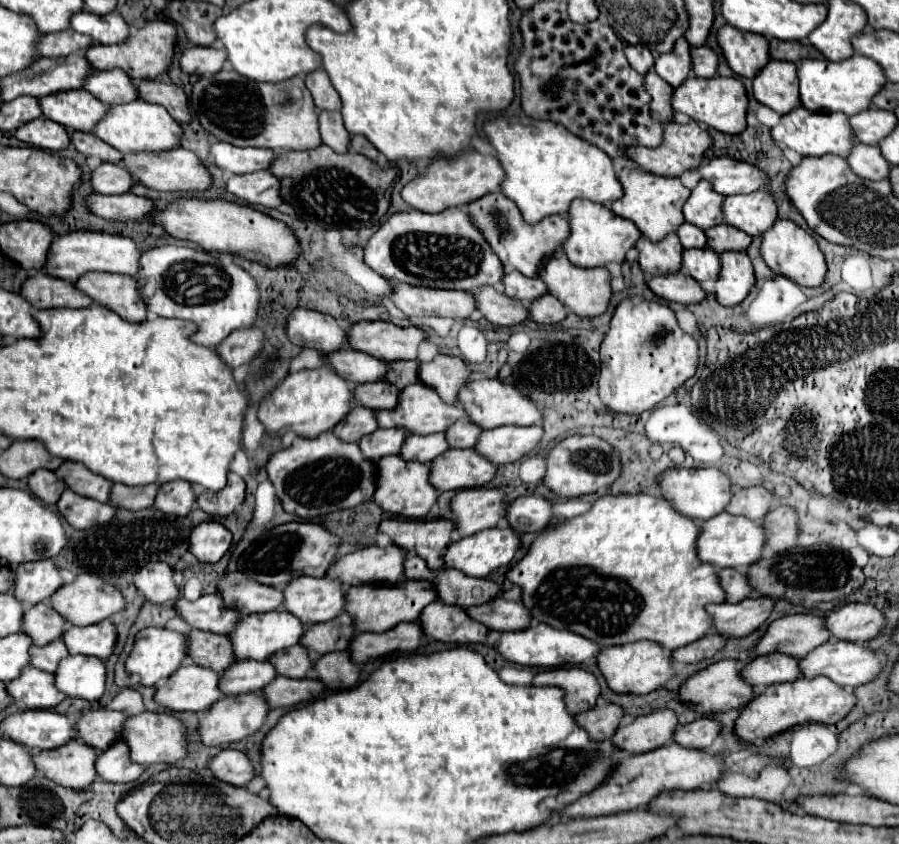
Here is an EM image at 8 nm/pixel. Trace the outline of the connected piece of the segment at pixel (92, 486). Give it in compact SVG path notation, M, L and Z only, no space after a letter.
M65 461L59 469L55 469L55 475L65 483L67 489L75 491L77 495L97 499L101 503L109 501L109 491L111 491L111 481L107 481L101 475L91 473L85 465Z

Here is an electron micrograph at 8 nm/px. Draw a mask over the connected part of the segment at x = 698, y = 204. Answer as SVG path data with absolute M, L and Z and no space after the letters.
M705 179L699 181L699 185L691 191L691 197L687 199L683 207L685 221L689 221L691 225L697 225L703 231L707 231L709 227L721 225L725 221L723 211L721 211L723 201L725 197L713 191L709 181Z

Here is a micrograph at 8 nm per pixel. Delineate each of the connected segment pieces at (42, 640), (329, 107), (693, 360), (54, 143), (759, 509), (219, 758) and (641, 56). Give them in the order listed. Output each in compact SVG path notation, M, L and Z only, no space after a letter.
M37 603L25 611L23 631L33 639L33 645L47 645L61 637L65 631L65 619L47 603Z
M317 69L305 77L305 85L313 95L313 101L317 109L321 111L339 111L341 99L337 91L333 91L333 85L329 83L329 75L325 75L323 69Z
M625 299L617 305L611 319L611 327L601 343L601 375L599 375L599 397L615 413L643 413L653 409L665 397L675 393L697 369L699 347L697 339L681 331L675 313L657 301L635 301Z
M39 117L19 127L15 131L15 137L31 147L47 149L47 151L61 151L61 149L67 149L71 143L67 127L61 127L55 121L45 117Z
M745 487L733 493L729 507L725 509L731 515L743 515L753 521L761 521L773 505L773 495L765 487Z
M223 749L219 755L211 757L207 761L207 769L213 773L215 779L235 785L235 787L247 785L251 777L255 775L253 765L247 759L247 755L235 749Z
M627 45L627 47L625 47L625 55L627 55L627 59L629 59L629 65L631 65L637 73L641 73L641 75L645 75L645 73L653 67L653 63L655 63L655 57L653 57L653 53L651 53L647 47Z

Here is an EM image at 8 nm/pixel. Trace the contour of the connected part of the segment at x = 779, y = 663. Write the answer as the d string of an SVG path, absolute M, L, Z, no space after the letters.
M769 653L753 659L741 669L741 677L753 687L767 687L775 683L793 681L801 675L797 659L781 653Z

